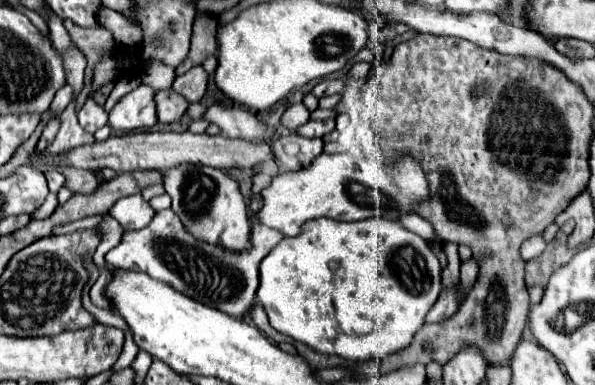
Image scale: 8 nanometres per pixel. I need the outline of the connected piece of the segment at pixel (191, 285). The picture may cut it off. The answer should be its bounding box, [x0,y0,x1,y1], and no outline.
[106,195,284,319]

